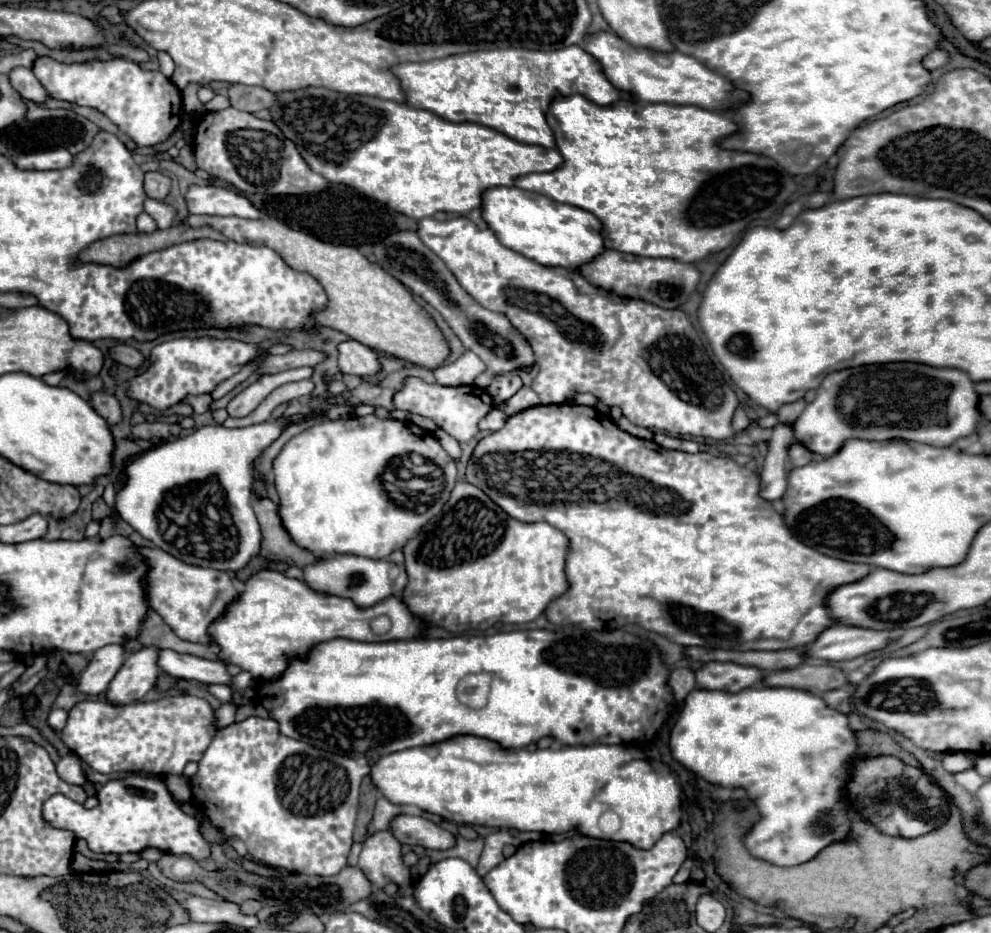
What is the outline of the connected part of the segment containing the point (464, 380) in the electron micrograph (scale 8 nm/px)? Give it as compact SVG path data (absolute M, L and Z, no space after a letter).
M464 352L464 356L460 356L454 364L450 366L438 366L434 370L434 378L438 384L442 386L468 386L472 384L472 380L484 372L484 368L480 368L480 358L472 352Z

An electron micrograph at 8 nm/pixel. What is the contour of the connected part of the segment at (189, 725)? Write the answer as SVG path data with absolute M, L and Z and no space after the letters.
M170 696L156 702L128 704L128 706L112 706L100 700L84 700L70 710L68 722L60 738L80 760L84 760L90 768L94 768L100 774L148 772L156 776L170 776L170 774L182 774L184 766L190 760L198 762L202 758L210 740L218 732L214 722L216 718L210 704L196 696Z

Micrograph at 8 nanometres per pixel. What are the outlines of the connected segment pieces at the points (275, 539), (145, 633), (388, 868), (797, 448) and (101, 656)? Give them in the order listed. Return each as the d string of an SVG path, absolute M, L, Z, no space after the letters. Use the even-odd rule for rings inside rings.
M254 496L254 512L262 532L262 548L260 556L266 560L280 560L288 566L306 566L316 560L316 556L292 542L288 532L282 528L282 520L276 512L276 504L270 498L256 498Z
M148 610L146 620L142 622L142 628L138 632L140 642L144 646L154 646L154 648L172 648L180 654L194 654L200 658L208 658L208 660L218 660L218 650L220 648L208 648L206 644L194 644L194 642L186 642L180 640L172 628L154 612Z
M388 830L374 832L362 842L358 868L378 888L390 882L404 884L410 878L410 870L402 864L400 848L400 842Z
M796 442L790 448L790 464L794 468L798 468L798 466L806 466L808 462L812 462L812 452L808 448L804 448L800 442Z
M108 644L96 650L90 658L90 664L80 674L76 692L86 696L100 696L106 692L110 680L124 662L124 650L118 644Z

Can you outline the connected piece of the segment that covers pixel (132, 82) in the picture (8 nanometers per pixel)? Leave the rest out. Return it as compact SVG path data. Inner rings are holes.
M48 56L36 58L32 70L52 98L96 108L138 147L154 146L164 141L180 124L182 94L178 86L158 70L144 70L136 62L124 58L64 64Z

